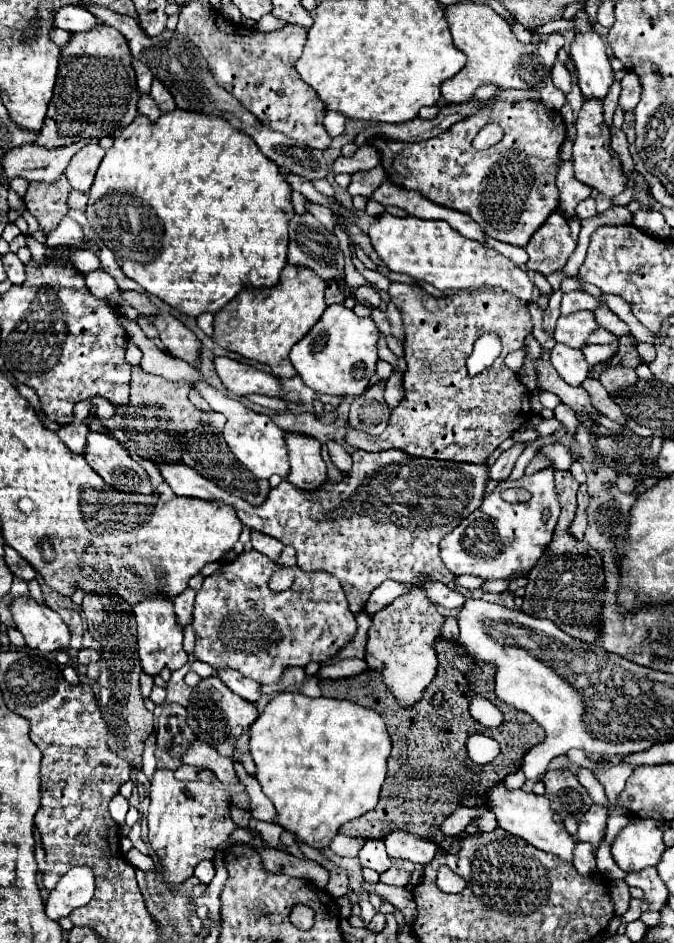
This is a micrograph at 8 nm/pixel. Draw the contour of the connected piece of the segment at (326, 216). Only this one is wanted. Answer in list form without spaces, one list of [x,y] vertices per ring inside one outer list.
[[[308,201],[306,203],[306,207],[308,207],[308,213],[312,213],[324,227],[328,227],[330,231],[334,229],[334,221],[332,221],[332,209],[328,209],[328,207],[324,207],[324,205],[318,205],[318,203],[312,203],[312,201]]]

